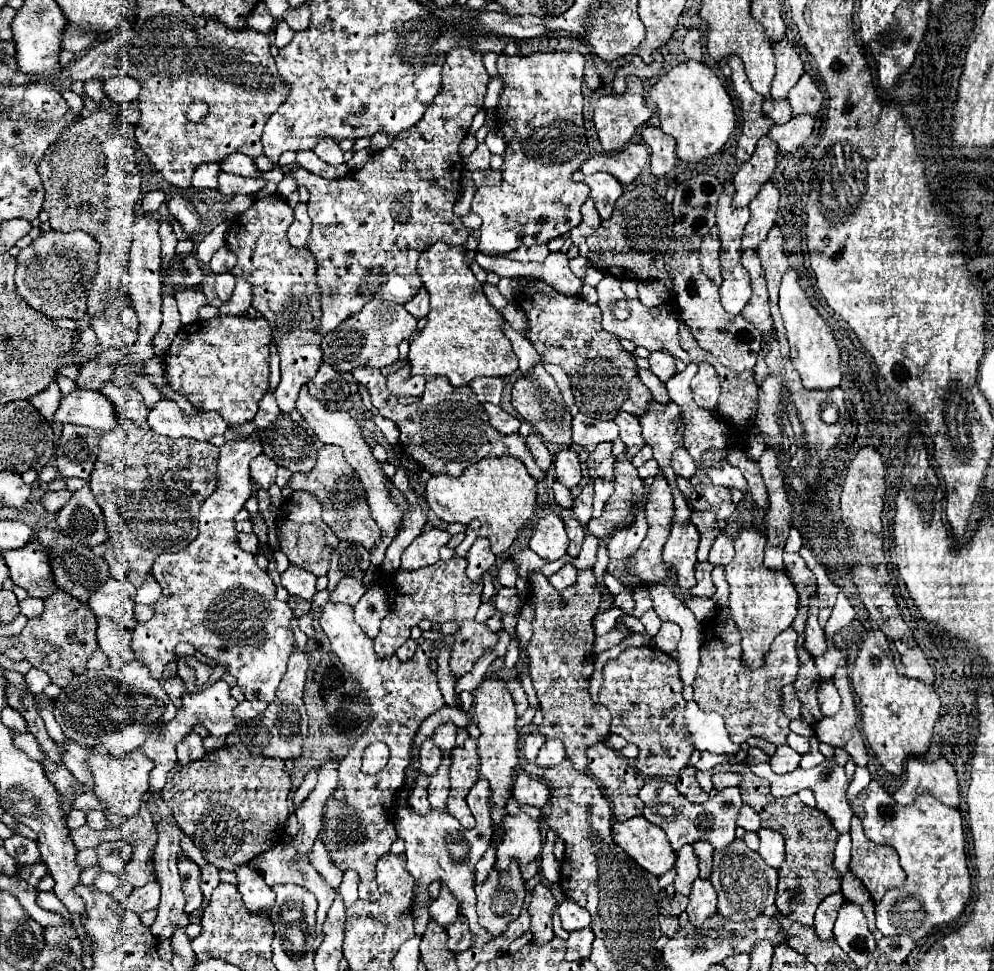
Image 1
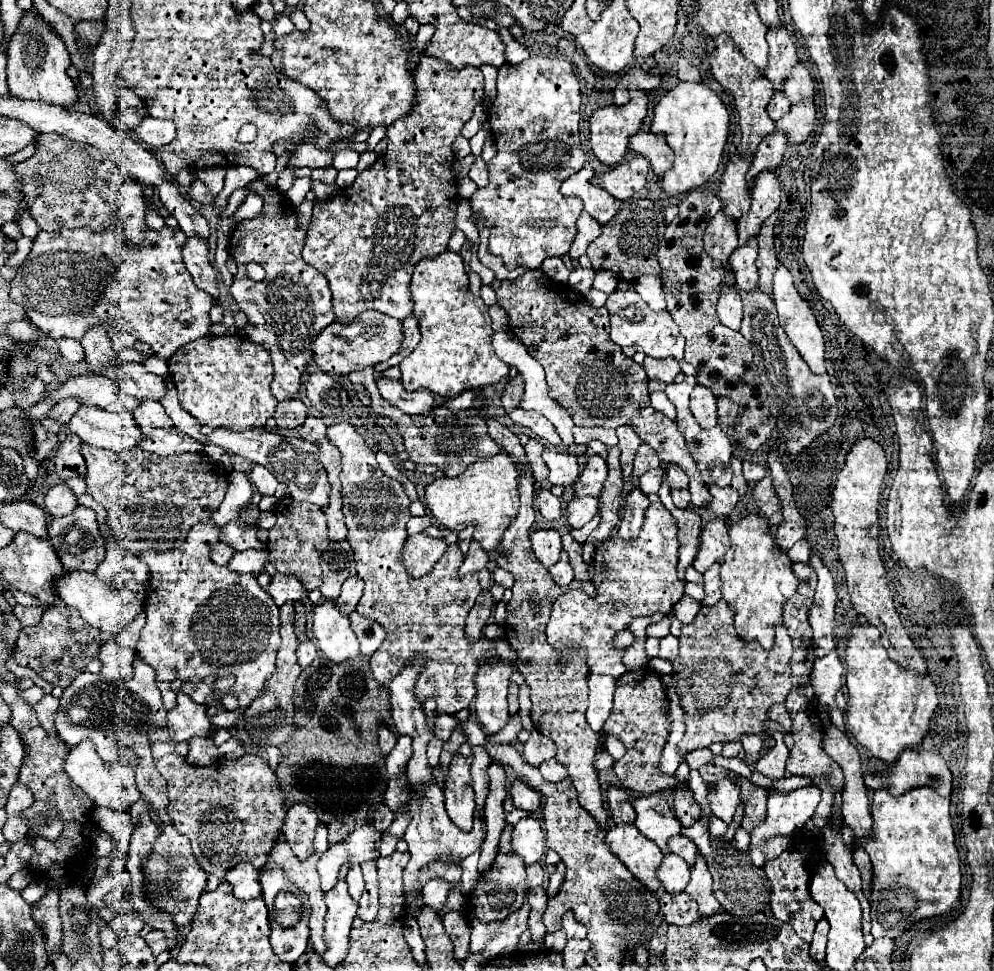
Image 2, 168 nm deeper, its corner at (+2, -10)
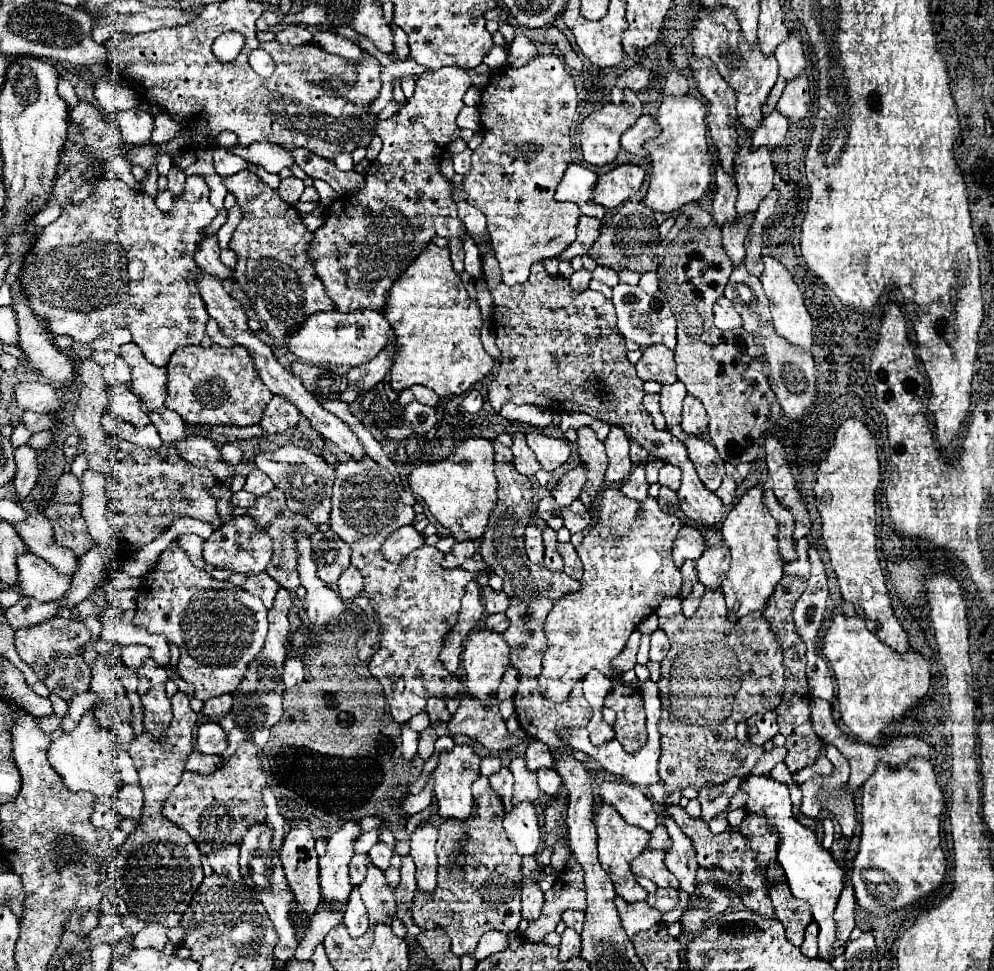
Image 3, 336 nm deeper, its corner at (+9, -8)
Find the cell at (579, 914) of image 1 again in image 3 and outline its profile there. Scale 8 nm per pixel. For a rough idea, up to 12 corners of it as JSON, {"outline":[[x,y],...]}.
{"outline":[[566,910],[562,922],[578,934],[584,926],[584,914]]}

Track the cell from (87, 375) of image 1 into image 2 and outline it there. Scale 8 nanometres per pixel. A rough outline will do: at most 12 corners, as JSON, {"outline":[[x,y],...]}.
{"outline":[[61,400],[47,416],[67,424],[79,408],[77,400]]}

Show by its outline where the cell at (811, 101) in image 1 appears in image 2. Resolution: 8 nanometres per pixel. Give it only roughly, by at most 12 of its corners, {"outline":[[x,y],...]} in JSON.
{"outline":[[801,62],[785,78],[793,104],[813,96],[813,78]]}

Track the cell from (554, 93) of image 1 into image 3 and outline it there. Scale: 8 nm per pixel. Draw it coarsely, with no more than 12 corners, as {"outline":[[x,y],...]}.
{"outline":[[554,54],[490,74],[462,186],[502,282],[576,238],[554,200],[574,80]]}

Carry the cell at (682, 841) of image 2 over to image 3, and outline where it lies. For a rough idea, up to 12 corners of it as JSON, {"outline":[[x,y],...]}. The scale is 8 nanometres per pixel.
{"outline":[[664,824],[650,832],[648,848],[668,850],[672,846]]}

